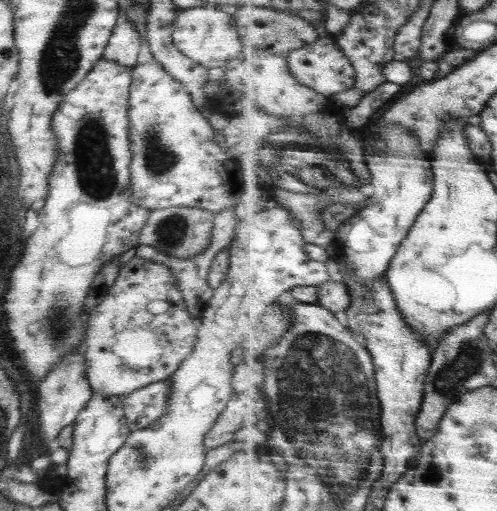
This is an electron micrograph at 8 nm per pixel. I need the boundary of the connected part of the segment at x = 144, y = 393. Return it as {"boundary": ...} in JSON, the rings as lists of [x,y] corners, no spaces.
{"boundary":[[[165,379],[121,396],[129,431],[141,430],[162,417],[166,413],[169,395],[169,381]]]}

